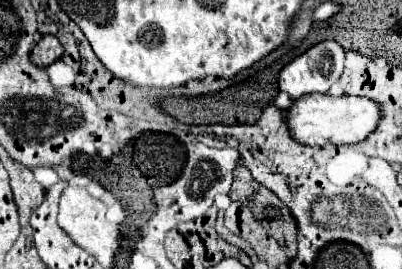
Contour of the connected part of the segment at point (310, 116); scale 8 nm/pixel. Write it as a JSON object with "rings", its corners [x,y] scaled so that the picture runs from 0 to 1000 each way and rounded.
{"rings":[[[761,353],[751,368],[731,375],[731,398],[716,413],[716,457],[726,509],[741,532],[756,539],[786,539],[806,546],[821,532],[851,539],[851,532],[896,532],[905,524],[940,465],[950,442],[950,398],[930,368],[915,361],[881,361],[881,353],[851,353],[851,361],[826,361],[826,353]]]}

